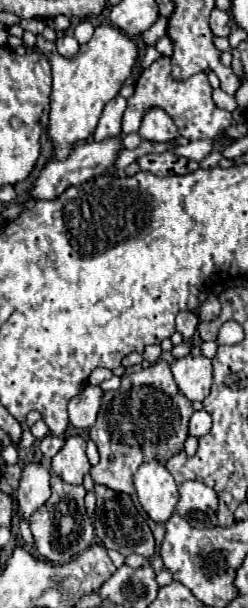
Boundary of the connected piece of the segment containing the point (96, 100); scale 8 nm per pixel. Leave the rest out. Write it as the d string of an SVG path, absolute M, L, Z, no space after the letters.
M98 26L90 42L82 44L78 54L64 58L58 54L54 42L46 41L41 34L36 35L36 47L46 54L52 66L52 92L50 92L50 124L48 136L54 144L54 160L66 160L74 146L88 140L98 124L98 116L106 102L110 102L130 78L138 48L136 44L114 26Z

